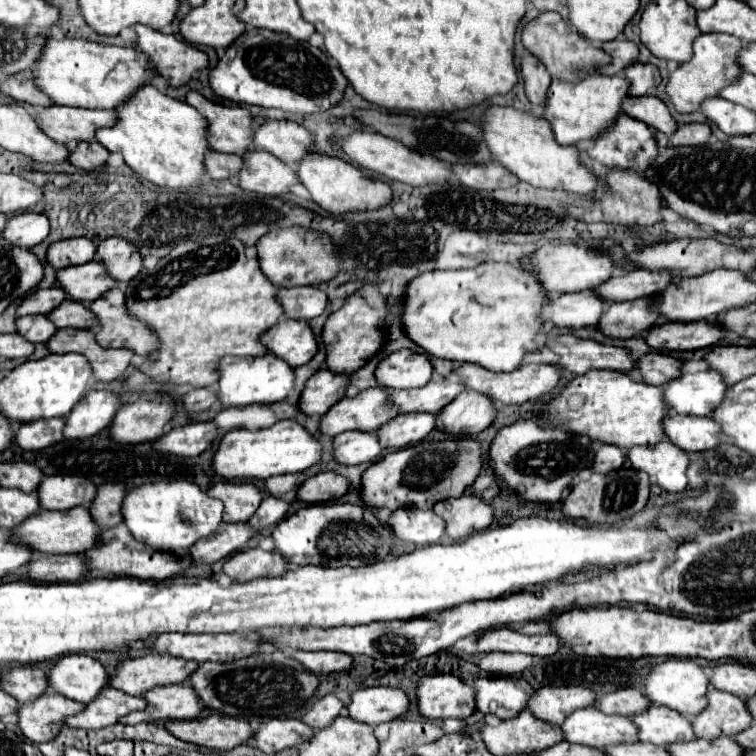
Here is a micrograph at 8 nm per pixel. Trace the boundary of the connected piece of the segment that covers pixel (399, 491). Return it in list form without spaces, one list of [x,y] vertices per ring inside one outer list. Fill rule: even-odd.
[[[474,439],[420,441],[418,445],[398,449],[372,463],[362,477],[362,497],[370,507],[432,509],[438,501],[468,493],[482,471],[482,449]]]

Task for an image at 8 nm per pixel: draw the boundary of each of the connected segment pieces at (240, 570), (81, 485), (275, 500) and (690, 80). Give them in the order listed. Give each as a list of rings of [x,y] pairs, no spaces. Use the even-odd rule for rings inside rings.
[[[260,547],[234,553],[224,563],[224,573],[240,581],[252,581],[260,577],[280,577],[286,571],[288,561],[286,557],[280,555],[280,551],[264,551]]]
[[[52,475],[44,477],[38,487],[42,509],[66,511],[72,507],[88,507],[96,495],[96,485],[78,475]]]
[[[266,495],[264,503],[258,507],[256,515],[248,523],[256,529],[268,529],[268,527],[280,523],[286,517],[288,507],[290,507],[288,501],[284,501],[280,497],[274,497],[274,495]]]
[[[702,33],[694,39],[694,57],[686,63],[680,63],[680,67],[670,73],[666,83],[666,95],[670,97],[678,113],[698,111],[704,99],[718,95],[722,87],[730,85],[732,79],[738,77],[738,73],[742,71],[736,63],[740,47],[740,39],[724,33]]]

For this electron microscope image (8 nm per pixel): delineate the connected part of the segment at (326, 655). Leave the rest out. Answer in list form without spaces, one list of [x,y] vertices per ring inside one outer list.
[[[294,651],[296,661],[300,661],[308,671],[312,673],[334,673],[334,671],[346,671],[352,667],[354,659],[344,653],[336,651]]]

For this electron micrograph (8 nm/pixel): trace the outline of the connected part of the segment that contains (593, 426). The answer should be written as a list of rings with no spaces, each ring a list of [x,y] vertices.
[[[588,371],[566,387],[556,389],[540,417],[564,425],[572,433],[588,435],[594,441],[612,443],[628,451],[636,445],[650,447],[660,443],[666,437],[662,421],[670,413],[672,409],[668,409],[662,387],[644,385],[642,381],[634,381],[630,375],[618,371]]]

